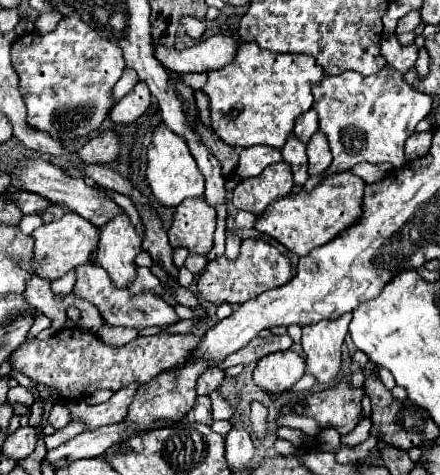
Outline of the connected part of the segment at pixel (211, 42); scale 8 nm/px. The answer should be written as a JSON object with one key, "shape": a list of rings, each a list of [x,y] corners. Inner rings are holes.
{"shape":[[[211,36],[205,40],[199,40],[191,48],[185,50],[169,50],[165,46],[155,46],[157,60],[179,74],[187,72],[207,72],[223,68],[225,64],[233,62],[233,56],[237,54],[239,40],[235,36]]]}

